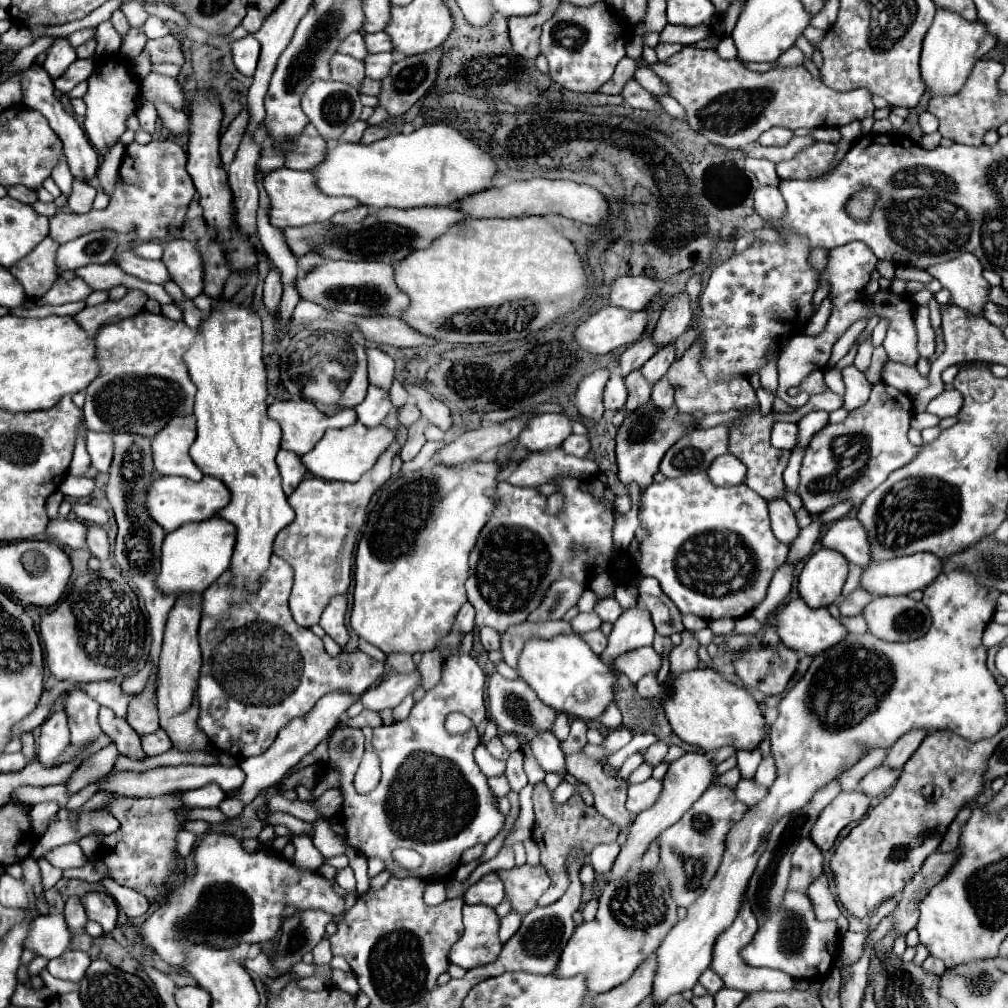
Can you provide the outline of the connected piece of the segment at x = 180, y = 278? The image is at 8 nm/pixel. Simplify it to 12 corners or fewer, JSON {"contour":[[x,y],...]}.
{"contour":[[187,239],[163,243],[163,263],[183,295],[201,287],[201,259]]}

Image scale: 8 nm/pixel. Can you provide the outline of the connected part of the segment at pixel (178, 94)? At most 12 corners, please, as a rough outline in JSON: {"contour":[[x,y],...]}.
{"contour":[[149,73],[141,81],[143,99],[185,109],[177,79]]}

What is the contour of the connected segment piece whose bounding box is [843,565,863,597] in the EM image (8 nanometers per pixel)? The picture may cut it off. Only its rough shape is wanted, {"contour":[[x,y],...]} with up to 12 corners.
{"contour":[[849,565],[849,577],[843,587],[843,597],[859,587],[861,567]]}

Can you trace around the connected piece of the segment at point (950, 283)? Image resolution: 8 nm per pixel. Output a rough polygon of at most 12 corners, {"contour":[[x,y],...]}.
{"contour":[[971,253],[927,269],[951,303],[983,317],[989,283]]}

